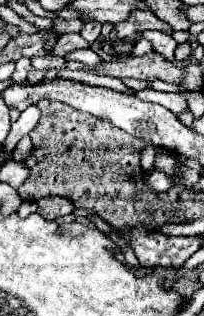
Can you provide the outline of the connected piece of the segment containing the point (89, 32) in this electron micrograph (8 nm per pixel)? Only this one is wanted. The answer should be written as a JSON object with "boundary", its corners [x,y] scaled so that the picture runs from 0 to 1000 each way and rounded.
{"boundary":[[[422,70],[392,108],[412,114],[412,127],[431,127],[431,133],[451,139],[451,133],[490,114],[490,89],[500,89],[500,76],[490,76],[490,70]]]}

